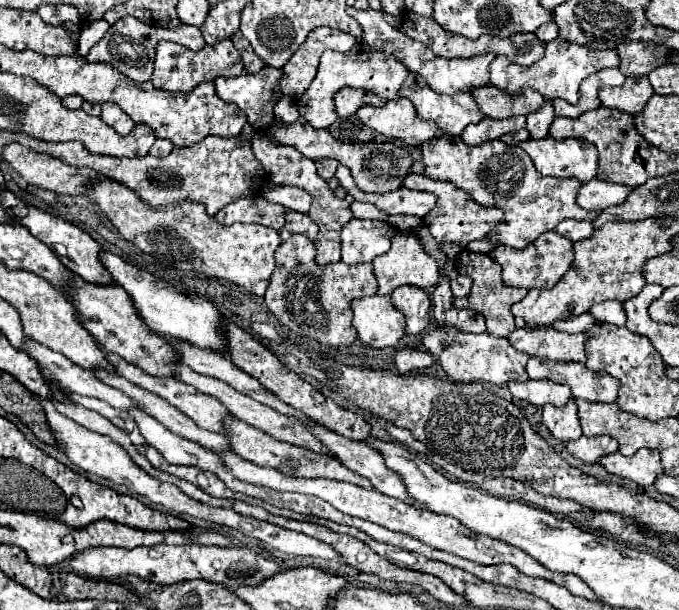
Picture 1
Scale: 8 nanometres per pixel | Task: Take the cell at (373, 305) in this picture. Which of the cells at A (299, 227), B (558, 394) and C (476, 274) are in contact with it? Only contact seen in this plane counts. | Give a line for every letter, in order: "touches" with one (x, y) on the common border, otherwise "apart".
A: apart
B: apart
C: apart

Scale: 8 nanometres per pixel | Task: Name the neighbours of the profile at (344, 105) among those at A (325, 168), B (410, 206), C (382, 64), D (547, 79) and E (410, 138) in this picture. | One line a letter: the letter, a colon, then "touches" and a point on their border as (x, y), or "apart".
A: apart
B: apart
C: touches (355, 87)
D: apart
E: touches (370, 105)

